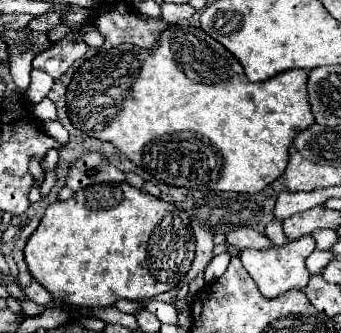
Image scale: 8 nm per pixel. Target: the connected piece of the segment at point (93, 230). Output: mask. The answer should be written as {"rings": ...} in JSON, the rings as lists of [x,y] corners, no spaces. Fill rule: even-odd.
{"rings":[[[106,182],[106,184],[92,184],[78,192],[64,202],[54,202],[46,208],[44,218],[36,232],[30,236],[24,258],[30,268],[30,274],[60,302],[70,306],[84,306],[84,308],[98,308],[98,306],[112,306],[116,300],[136,300],[142,302],[144,298],[154,298],[162,292],[176,288],[186,270],[190,270],[194,260],[194,232],[190,226],[190,218],[182,208],[172,202],[164,202],[156,196],[142,192],[140,188],[130,186],[128,182]],[[154,232],[154,246],[148,246]],[[172,240],[182,240],[186,252],[182,254],[182,246],[166,246]]]}

